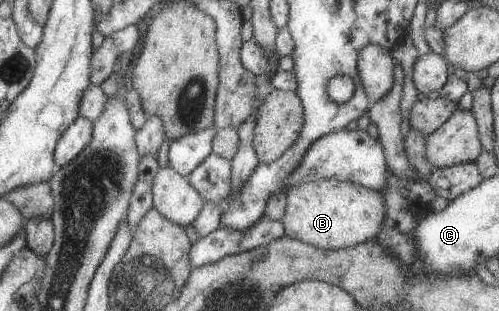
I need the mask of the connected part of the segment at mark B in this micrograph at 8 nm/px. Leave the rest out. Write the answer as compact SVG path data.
M320 178L298 182L286 188L285 201L285 213L280 220L285 234L319 249L338 250L374 240L385 217L381 191L350 181Z

